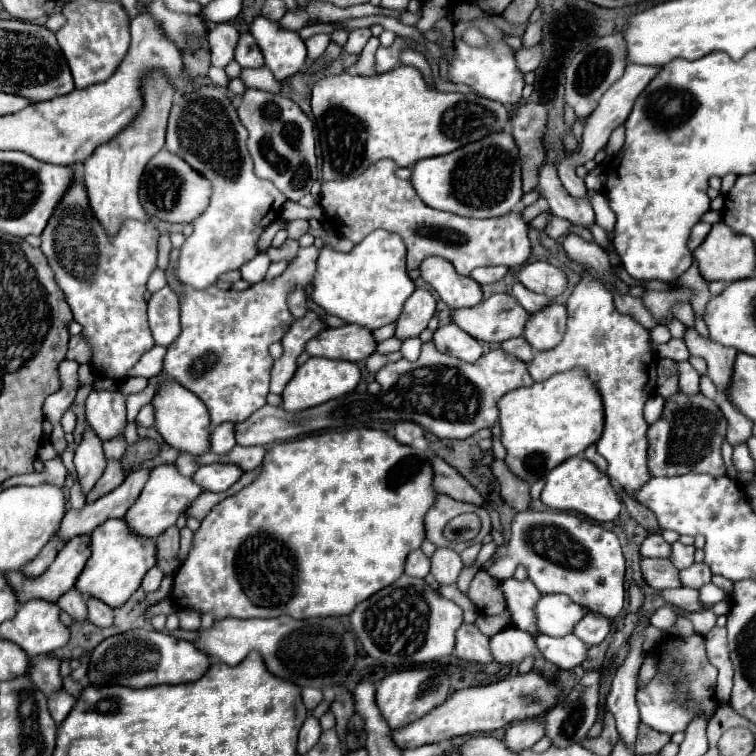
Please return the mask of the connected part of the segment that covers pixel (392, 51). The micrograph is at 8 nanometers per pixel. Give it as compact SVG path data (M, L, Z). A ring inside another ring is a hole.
M396 38L396 42L390 48L378 48L376 52L376 72L388 72L400 64L400 52L408 48L402 38Z

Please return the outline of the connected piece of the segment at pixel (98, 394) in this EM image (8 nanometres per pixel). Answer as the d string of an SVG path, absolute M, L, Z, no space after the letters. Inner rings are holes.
M92 390L85 403L90 428L100 440L110 440L126 426L126 396L118 390Z

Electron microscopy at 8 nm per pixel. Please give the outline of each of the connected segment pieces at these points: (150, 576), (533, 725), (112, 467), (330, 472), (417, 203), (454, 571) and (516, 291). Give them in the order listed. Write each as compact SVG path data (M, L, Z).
M158 566L150 568L150 570L146 572L144 580L142 580L142 590L144 590L144 592L154 592L154 590L158 590L158 588L160 588L162 578L164 578L164 574L160 572L160 568L158 568Z
M536 718L510 724L504 732L502 742L514 752L522 752L526 748L532 748L542 736L544 736L544 726L540 724L540 718Z
M108 460L108 468L104 472L104 476L98 480L98 484L94 486L94 490L86 496L86 502L94 502L96 498L112 492L114 488L118 488L126 478L126 472L122 468L122 462L120 460Z
M355 426L338 432L326 430L276 444L272 450L266 452L264 468L260 476L238 494L228 496L220 504L216 504L204 518L200 530L194 534L194 546L188 558L180 564L174 574L172 586L172 600L180 608L192 608L198 614L212 614L214 622L224 618L276 618L288 614L292 618L314 618L314 616L346 616L354 610L354 606L370 594L382 590L390 582L396 582L404 572L406 556L420 548L424 540L424 514L434 502L434 488L432 488L432 468L428 456L420 450L404 446L396 442L392 436L380 429Z
M380 160L368 166L366 172L358 178L348 178L342 182L322 182L320 206L342 236L358 244L362 242L362 238L378 228L400 234L408 248L408 270L416 270L418 264L428 256L442 256L450 260L456 272L464 276L468 276L478 266L504 264L508 268L520 268L528 262L528 224L522 220L520 214L512 212L500 218L476 220L434 210L416 196L410 180L396 178L394 170L394 162Z
M436 548L430 560L432 560L432 574L440 584L454 584L464 566L458 552L454 552L452 548Z
M514 282L514 286L512 286L512 296L514 296L530 314L550 302L546 296L540 296L540 294L534 294L534 292L526 290L520 282Z

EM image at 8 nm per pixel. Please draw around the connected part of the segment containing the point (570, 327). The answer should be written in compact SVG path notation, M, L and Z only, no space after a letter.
M592 276L588 280L578 282L572 296L568 298L566 310L568 310L568 322L566 322L566 332L562 342L552 350L542 350L534 354L534 360L528 364L530 376L534 378L534 382L542 382L548 380L552 374L568 372L572 368L582 368L588 374L588 378L598 388L604 404L604 432L596 442L598 452L608 460L608 476L614 476L628 492L634 492L644 482L650 480L650 472L646 466L648 424L642 416L642 406L648 400L648 396L654 392L654 380L656 380L656 354L650 348L650 332L634 318L618 314L610 290L606 290L604 284L594 280Z

